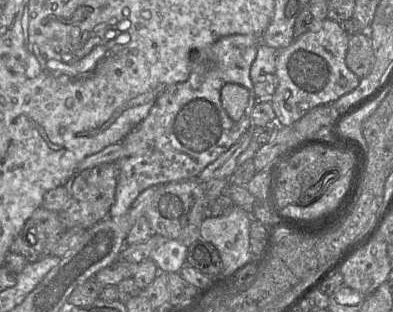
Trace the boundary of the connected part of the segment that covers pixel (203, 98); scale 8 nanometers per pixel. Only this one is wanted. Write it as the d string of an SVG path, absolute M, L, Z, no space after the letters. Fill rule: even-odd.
M235 34L223 37L192 54L188 80L172 85L163 91L157 97L146 118L121 141L122 155L114 162L117 166L115 199L108 217L120 217L127 214L138 195L150 186L197 179L209 164L226 152L250 129L250 114L256 104L250 71L260 43L263 43L261 37L256 35ZM227 83L242 85L249 91L248 104L239 121L233 121L221 103L221 89Z

